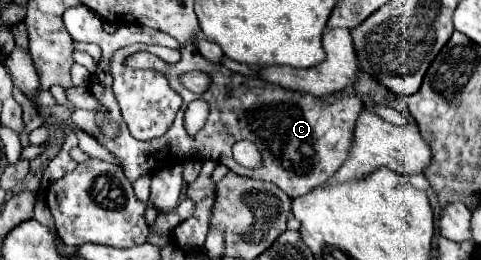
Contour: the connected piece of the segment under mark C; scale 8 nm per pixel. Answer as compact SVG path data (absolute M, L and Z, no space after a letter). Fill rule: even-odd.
M133 25L133 27L135 27L135 29L133 29L133 35L143 35L143 37L137 39L137 41L147 41L147 43L151 43L151 45L165 45L165 47L173 47L173 49L183 49L183 51L181 51L181 61L179 61L179 63L171 63L171 65L167 65L167 63L161 61L157 55L151 55L151 53L146 51L135 53L125 60L127 67L155 69L155 71L167 73L167 77L171 79L171 87L183 97L183 105L181 105L181 109L177 111L177 119L173 121L173 127L171 127L163 137L159 137L159 139L151 139L151 141L133 139L133 135L129 133L129 129L125 127L121 111L119 111L119 103L117 103L117 99L115 99L115 95L113 95L111 89L103 89L103 91L95 97L95 99L99 101L99 105L105 107L105 111L75 109L73 115L71 115L73 123L75 123L79 129L83 129L85 133L93 135L111 155L115 155L115 157L121 161L121 167L123 167L123 171L125 171L125 177L127 177L131 183L135 183L135 181L137 181L139 177L143 177L143 175L153 173L153 169L165 167L167 161L173 159L173 157L169 155L169 151L194 151L192 158L201 157L197 159L201 161L203 161L202 151L209 151L209 159L211 159L211 161L223 163L223 165L229 167L233 173L247 175L247 177L253 177L253 179L273 181L273 183L275 183L277 187L281 187L287 195L297 197L297 195L303 195L305 191L311 191L313 187L325 183L325 181L341 167L341 163L345 161L345 155L347 155L349 143L351 143L353 123L355 123L359 111L363 109L363 103L361 103L361 99L359 99L357 95L353 95L353 97L343 95L343 97L339 97L335 103L329 103L329 101L327 101L329 95L325 95L325 97L313 97L313 95L307 95L307 93L301 93L301 91L289 91L289 89L285 89L285 87L281 87L281 85L267 83L267 81L263 83L263 81L259 81L259 79L255 79L255 77L245 77L245 75L233 73L233 71L229 71L229 69L223 67L223 65L219 67L219 65L215 65L215 63L209 63L205 57L201 57L201 55L195 51L193 45L189 45L189 47L179 47L179 43L177 43L171 35L167 35L167 33L161 33L161 31L157 31L157 29L149 29L149 27L143 27L143 25ZM185 69L187 69L187 71L197 69L197 71L211 73L211 97L195 95L195 93L189 93L189 91L183 91L183 89L181 89L181 85L179 85L179 81L177 81L177 75L179 75L181 71L185 71ZM193 99L205 99L205 101L209 103L209 107L211 107L211 115L209 115L205 127L203 127L195 137L189 137L189 135L185 133L185 129L183 129L183 113L185 113L187 105L189 105ZM105 119L115 121L115 123L119 125L119 135L117 135L117 137L111 139L111 137L107 137L107 135L101 131L101 123L103 123ZM241 139L253 141L253 143L257 145L257 149L259 149L259 153L263 155L263 161L261 161L261 165L259 165L257 169L241 167L241 165L233 159L231 147L233 147L235 141L241 141Z

